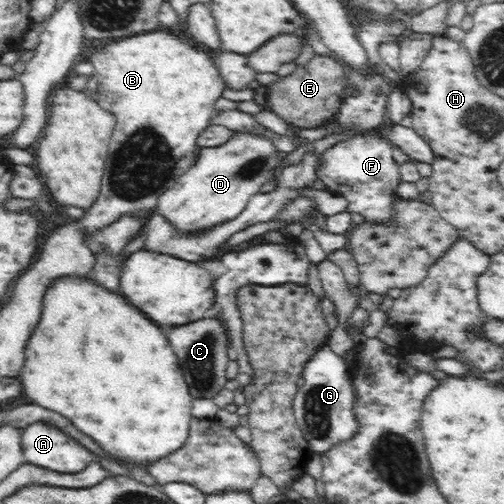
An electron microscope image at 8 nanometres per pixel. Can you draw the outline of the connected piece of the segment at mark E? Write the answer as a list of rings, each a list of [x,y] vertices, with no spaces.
[[[330,57],[312,60],[308,66],[297,66],[292,74],[267,86],[268,109],[278,112],[288,125],[296,124],[302,129],[320,127],[332,120],[341,109],[340,94],[344,82],[347,80],[344,80],[344,71],[338,62]]]

